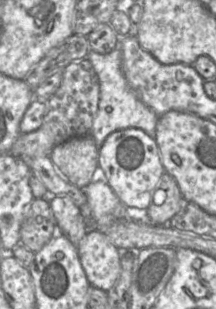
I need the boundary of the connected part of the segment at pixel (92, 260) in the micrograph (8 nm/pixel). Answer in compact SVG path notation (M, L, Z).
M89 230L76 247L89 284L104 291L113 289L121 272L119 249L97 230Z

